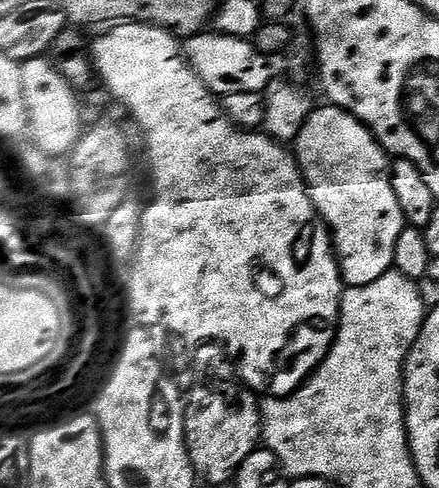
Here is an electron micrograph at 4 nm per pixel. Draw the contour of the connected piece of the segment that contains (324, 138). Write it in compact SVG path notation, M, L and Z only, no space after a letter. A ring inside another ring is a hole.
M333 105L325 106L310 112L292 150L310 188L314 208L330 229L343 284L372 285L393 268L396 243L408 226L392 189L392 163L388 152L355 115Z

